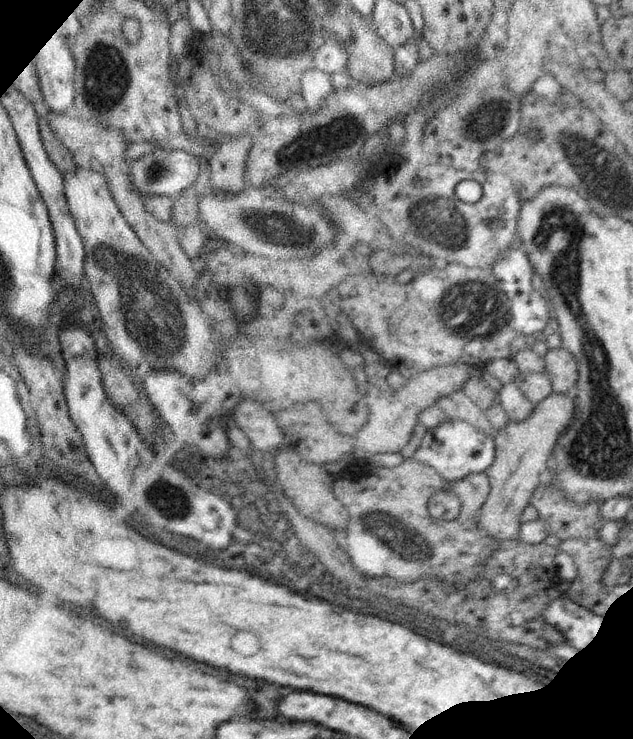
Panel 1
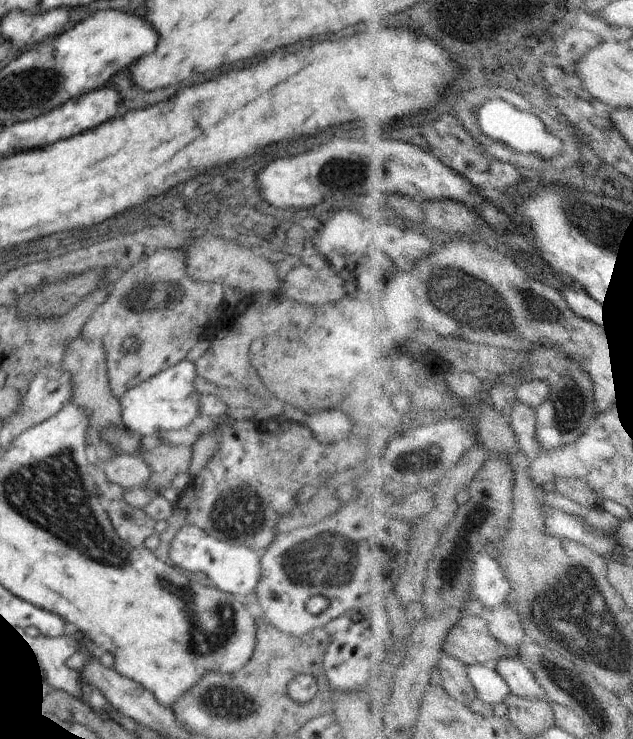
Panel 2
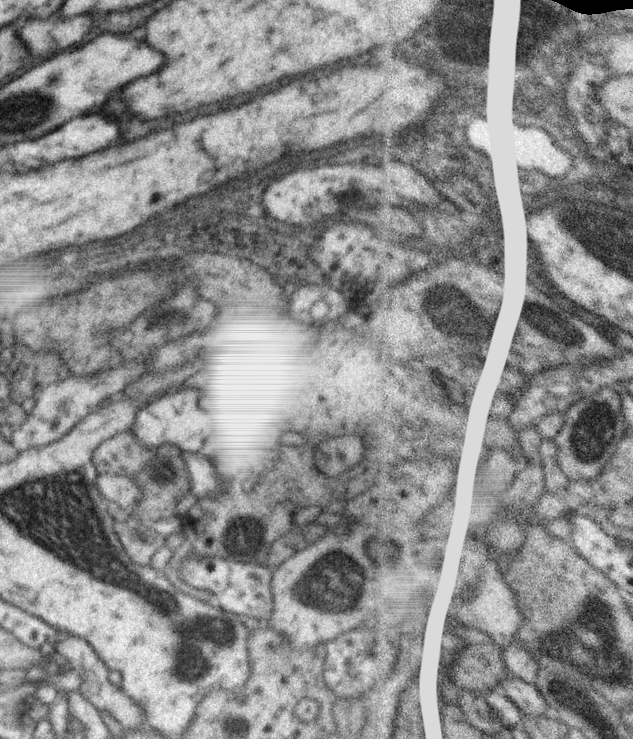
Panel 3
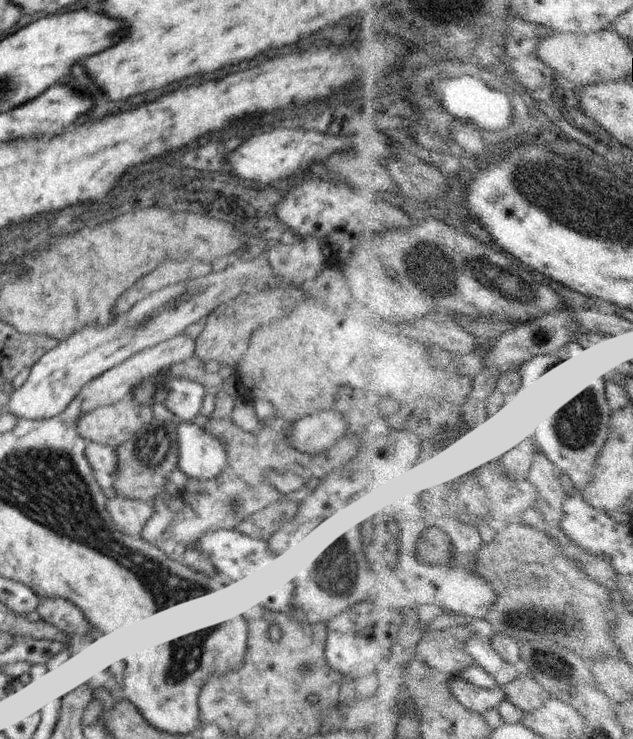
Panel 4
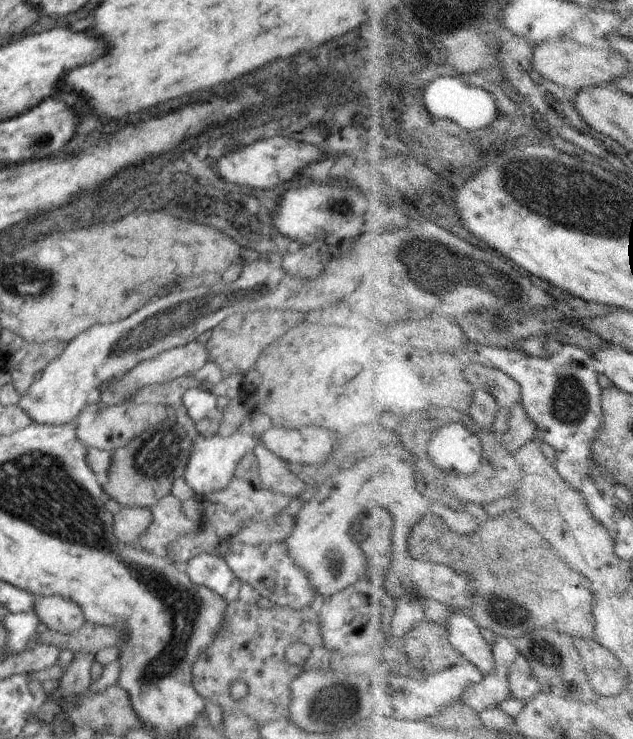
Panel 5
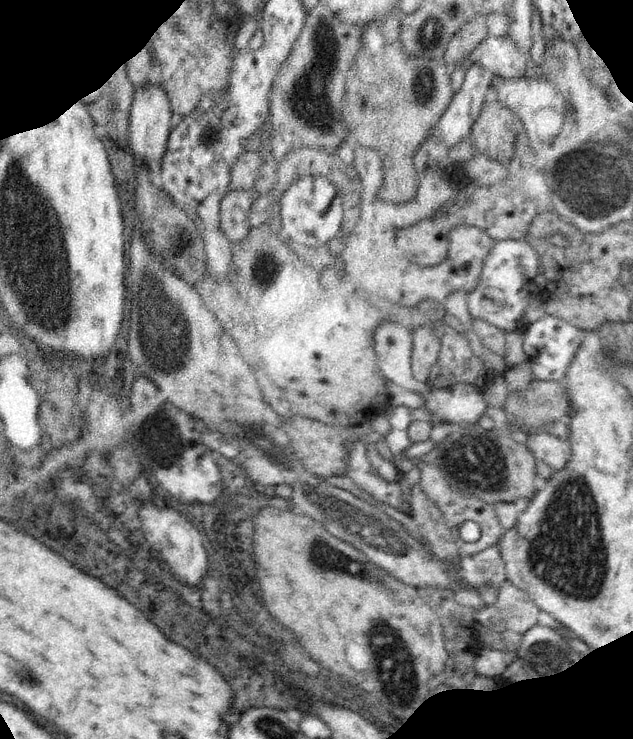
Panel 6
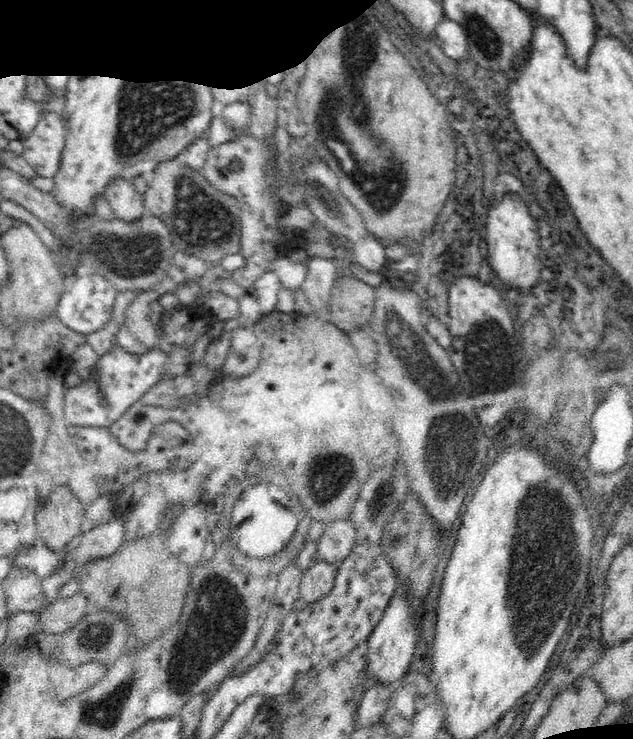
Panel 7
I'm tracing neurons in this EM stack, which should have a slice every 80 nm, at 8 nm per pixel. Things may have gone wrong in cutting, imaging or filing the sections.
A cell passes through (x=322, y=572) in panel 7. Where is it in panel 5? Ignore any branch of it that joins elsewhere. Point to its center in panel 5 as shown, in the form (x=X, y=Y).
(x=523, y=430)

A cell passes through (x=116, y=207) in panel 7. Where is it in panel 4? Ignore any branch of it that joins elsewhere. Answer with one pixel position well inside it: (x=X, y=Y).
(x=130, y=514)

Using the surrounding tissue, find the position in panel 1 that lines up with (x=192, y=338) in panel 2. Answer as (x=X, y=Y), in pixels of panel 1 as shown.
(x=391, y=474)

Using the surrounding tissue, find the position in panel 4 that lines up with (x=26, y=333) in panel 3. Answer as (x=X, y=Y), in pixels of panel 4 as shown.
(x=13, y=308)

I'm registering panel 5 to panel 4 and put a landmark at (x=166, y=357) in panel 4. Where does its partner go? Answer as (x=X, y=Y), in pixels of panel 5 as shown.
(x=172, y=367)

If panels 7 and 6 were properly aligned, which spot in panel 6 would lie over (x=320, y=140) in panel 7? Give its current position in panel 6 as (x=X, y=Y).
(x=399, y=584)

